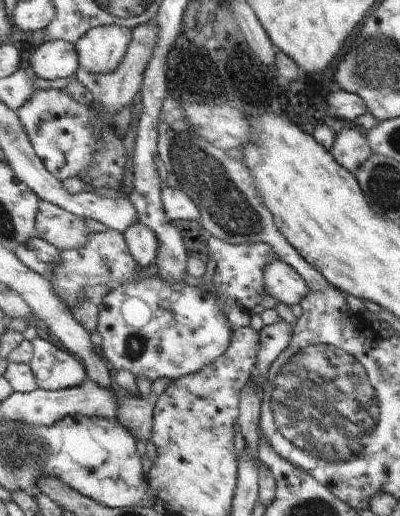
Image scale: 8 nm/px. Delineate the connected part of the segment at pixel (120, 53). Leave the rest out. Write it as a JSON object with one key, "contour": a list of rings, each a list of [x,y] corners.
{"contour":[[[116,25],[90,29],[80,37],[76,45],[78,65],[86,75],[110,75],[122,65],[126,49],[132,41],[132,29],[122,29]]]}

